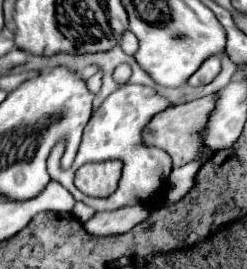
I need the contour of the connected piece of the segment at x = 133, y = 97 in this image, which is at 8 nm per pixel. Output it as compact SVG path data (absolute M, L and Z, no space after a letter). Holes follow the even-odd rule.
M123 85L121 89L117 89L115 93L111 93L103 105L91 115L85 131L83 131L83 141L79 145L79 153L73 161L73 165L69 169L49 169L51 179L59 181L67 191L71 191L71 195L77 201L83 201L85 205L93 207L95 211L113 211L125 205L137 205L147 201L147 197L151 193L155 193L169 177L171 173L171 159L165 151L155 149L155 147L145 147L141 143L141 129L149 123L149 119L153 115L157 115L159 111L167 109L169 103L155 93L155 89L151 87L143 87L143 85ZM107 159L121 159L123 161L123 175L119 179L119 187L113 195L105 197L105 199L95 199L89 197L85 193L81 193L75 183L75 171L85 165L85 163L93 163L93 161L107 161Z

